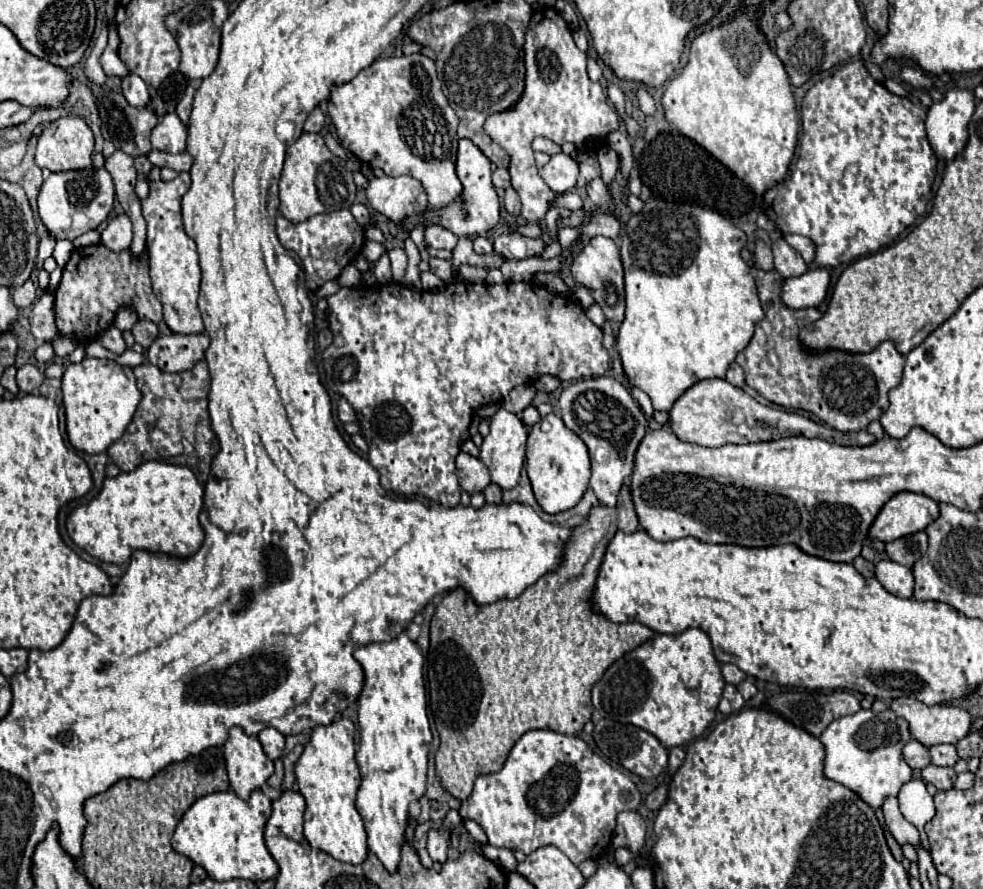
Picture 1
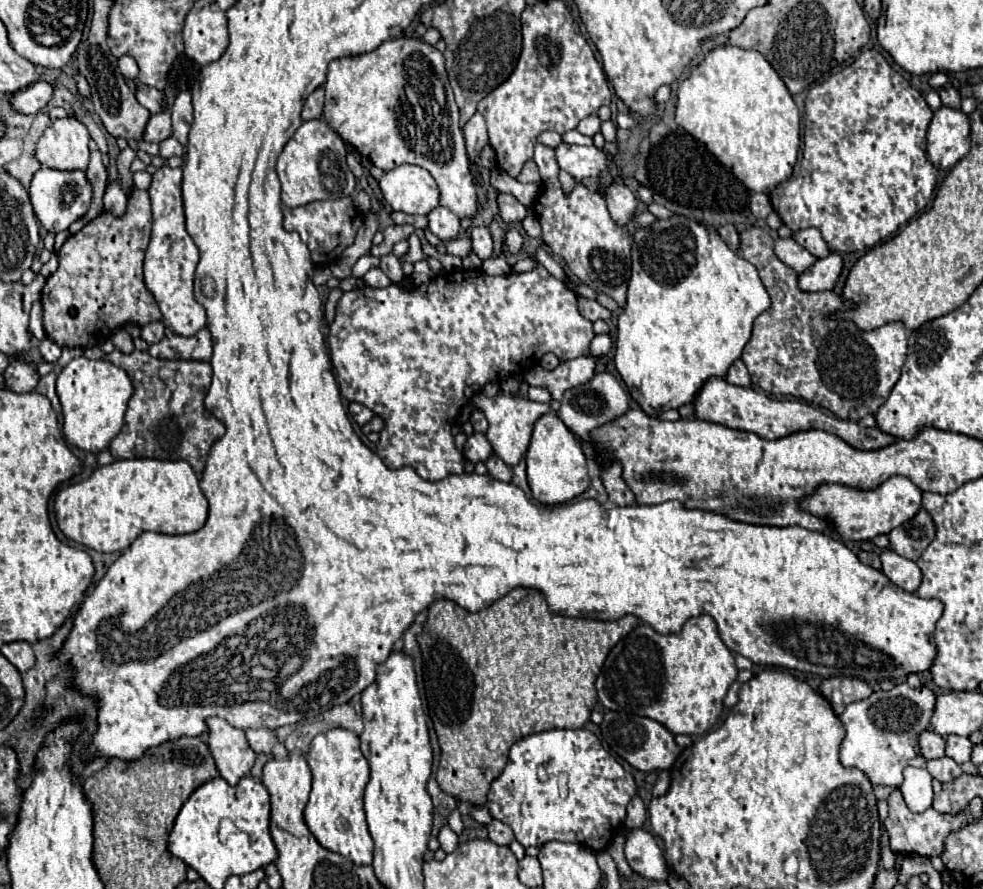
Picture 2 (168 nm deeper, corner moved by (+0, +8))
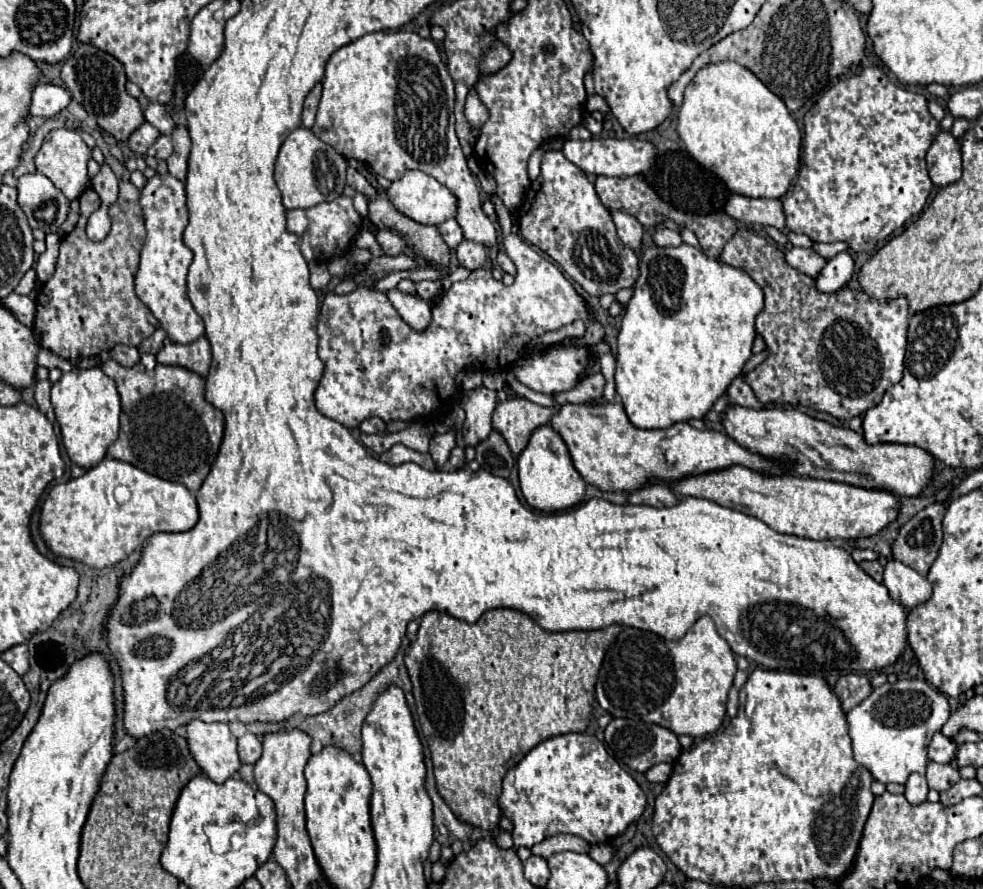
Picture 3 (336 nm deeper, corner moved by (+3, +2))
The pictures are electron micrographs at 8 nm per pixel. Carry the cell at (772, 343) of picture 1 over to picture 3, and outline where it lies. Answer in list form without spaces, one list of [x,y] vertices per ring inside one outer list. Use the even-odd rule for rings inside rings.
[[[744,228],[728,240],[720,254],[720,262],[744,268],[764,290],[764,308],[756,318],[756,332],[764,336],[766,344],[774,344],[774,348],[768,362],[762,362],[746,376],[746,382],[754,390],[760,404],[808,406],[848,422],[850,418],[862,416],[868,408],[876,406],[884,392],[902,380],[910,316],[908,298],[904,294],[898,294],[888,302],[878,302],[862,288],[840,288],[832,294],[816,292],[814,278],[792,268],[782,250],[772,246],[766,238]]]

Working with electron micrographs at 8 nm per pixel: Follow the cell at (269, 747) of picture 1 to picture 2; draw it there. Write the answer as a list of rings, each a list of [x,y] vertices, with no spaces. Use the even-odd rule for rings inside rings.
[[[249,728],[245,730],[249,746],[259,754],[269,754],[277,742],[277,736],[271,728]]]

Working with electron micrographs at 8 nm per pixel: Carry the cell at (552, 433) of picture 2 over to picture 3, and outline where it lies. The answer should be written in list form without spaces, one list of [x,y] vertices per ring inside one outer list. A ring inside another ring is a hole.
[[[540,426],[530,436],[528,446],[518,456],[518,478],[520,478],[520,490],[526,502],[532,508],[542,512],[544,508],[552,508],[552,512],[572,508],[582,502],[586,492],[586,482],[574,468],[564,440],[550,426]]]

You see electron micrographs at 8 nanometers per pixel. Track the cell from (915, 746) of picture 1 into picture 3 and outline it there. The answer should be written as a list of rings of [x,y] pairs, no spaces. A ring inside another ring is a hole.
[[[934,734],[932,742],[928,744],[928,758],[934,760],[934,762],[940,762],[940,764],[948,764],[954,756],[956,756],[956,740],[954,738],[948,738],[944,734]]]

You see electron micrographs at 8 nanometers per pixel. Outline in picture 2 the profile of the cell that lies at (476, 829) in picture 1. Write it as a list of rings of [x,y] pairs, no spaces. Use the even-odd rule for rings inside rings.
[[[491,820],[487,824],[487,834],[489,834],[489,840],[493,840],[499,846],[509,846],[513,842],[513,838],[515,838],[513,830],[507,824],[499,822],[499,820]]]

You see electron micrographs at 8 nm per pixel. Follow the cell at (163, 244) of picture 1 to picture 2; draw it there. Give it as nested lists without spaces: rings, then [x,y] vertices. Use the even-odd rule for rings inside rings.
[[[163,166],[153,174],[149,186],[151,206],[153,206],[153,232],[151,242],[145,252],[145,286],[155,296],[165,324],[173,328],[175,334],[193,336],[197,334],[207,318],[201,304],[193,296],[193,278],[199,262],[199,248],[185,230],[185,214],[181,200],[181,168]]]

